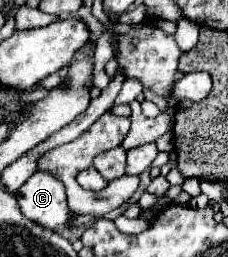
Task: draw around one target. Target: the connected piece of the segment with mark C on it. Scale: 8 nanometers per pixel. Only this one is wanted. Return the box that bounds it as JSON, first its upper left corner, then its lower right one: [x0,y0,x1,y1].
[17,173,69,231]

